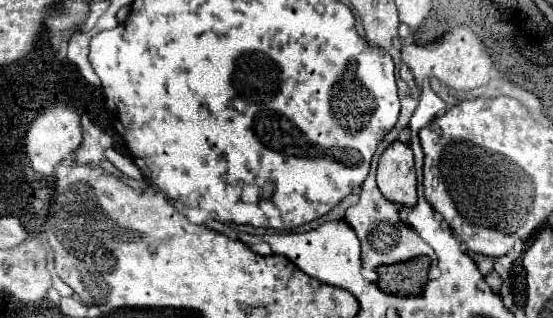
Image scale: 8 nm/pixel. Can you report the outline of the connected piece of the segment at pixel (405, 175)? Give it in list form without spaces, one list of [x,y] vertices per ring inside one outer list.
[[[397,139],[381,153],[377,165],[377,185],[389,201],[397,201],[401,205],[417,203],[417,177],[409,145]]]

